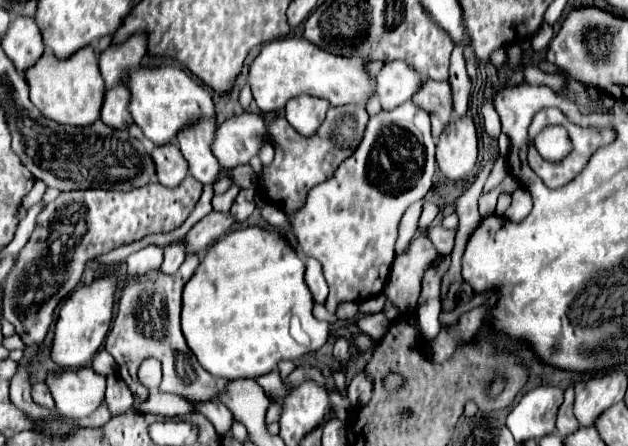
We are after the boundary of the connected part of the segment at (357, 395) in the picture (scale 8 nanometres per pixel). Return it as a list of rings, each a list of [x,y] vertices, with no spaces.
[[[364,369],[347,386],[348,399],[353,407],[366,405],[372,397],[372,391],[373,381],[367,377]]]

